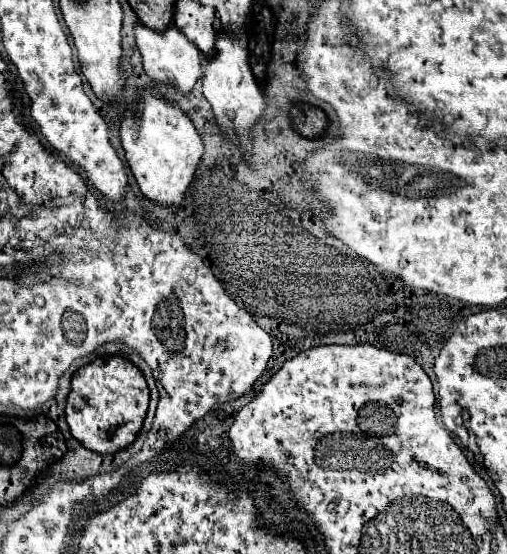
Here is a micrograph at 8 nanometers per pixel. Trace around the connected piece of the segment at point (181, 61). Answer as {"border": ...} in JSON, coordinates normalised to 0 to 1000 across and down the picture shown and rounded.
{"border":[[[268,38],[264,63],[268,63],[268,81],[284,106],[284,128],[300,143],[308,143],[316,150],[339,150],[363,171],[375,168],[375,161],[383,161],[387,146],[398,139],[398,92],[391,92],[391,85],[383,85],[383,78],[375,78],[359,63],[359,56],[351,56],[351,49],[343,49],[343,42],[335,42],[327,49],[327,56],[312,60],[312,56],[288,52],[288,45]]]}

